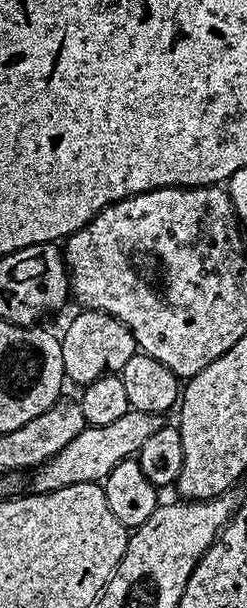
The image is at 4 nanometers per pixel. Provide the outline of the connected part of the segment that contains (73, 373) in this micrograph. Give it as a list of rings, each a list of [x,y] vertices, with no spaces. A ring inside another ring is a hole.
[[[103,311],[78,312],[80,315],[61,331],[61,353],[63,374],[78,385],[97,381],[103,375],[122,372],[123,367],[137,353],[133,333],[120,319],[106,315]]]

